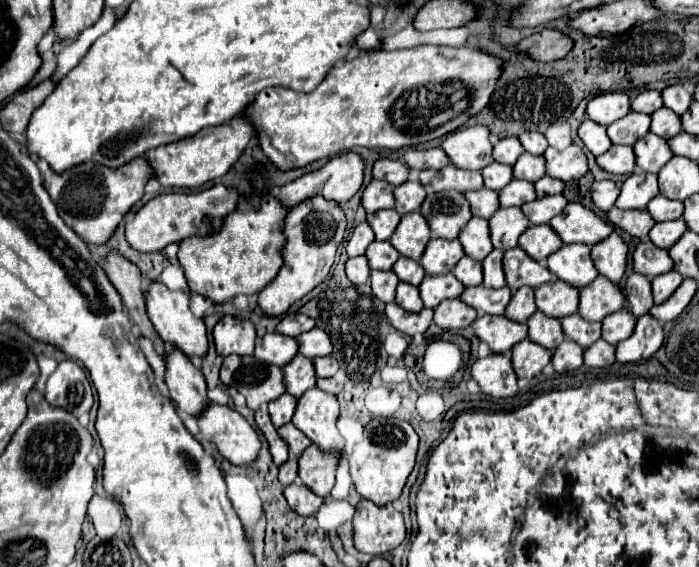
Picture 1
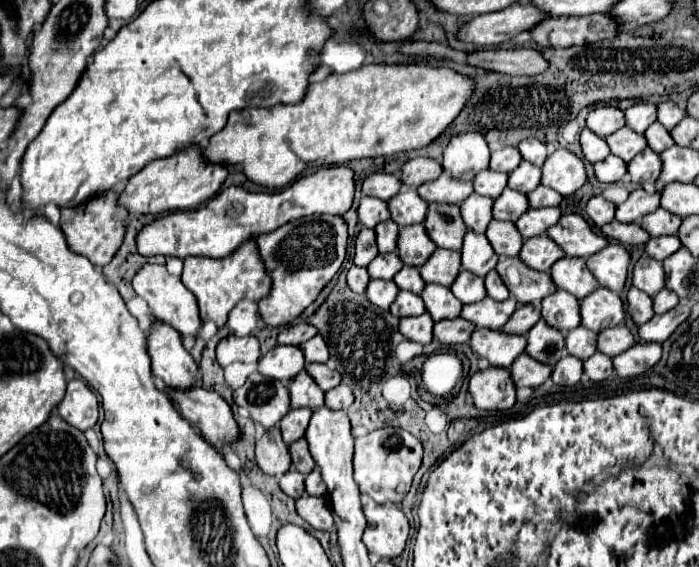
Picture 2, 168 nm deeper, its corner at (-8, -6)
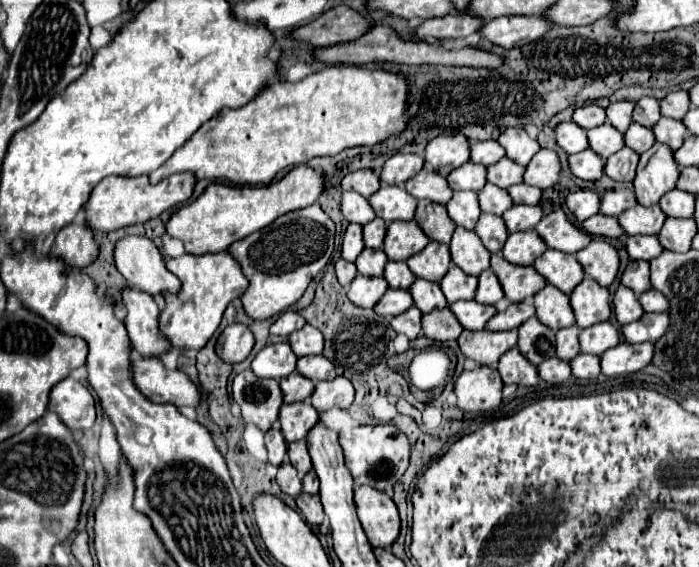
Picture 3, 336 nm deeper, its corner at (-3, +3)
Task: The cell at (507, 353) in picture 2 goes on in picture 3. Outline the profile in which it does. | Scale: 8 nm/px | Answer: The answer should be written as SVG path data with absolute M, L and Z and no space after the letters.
M462 331L462 335L458 337L458 345L464 357L474 359L478 365L496 367L498 359L516 345L516 337L516 331Z

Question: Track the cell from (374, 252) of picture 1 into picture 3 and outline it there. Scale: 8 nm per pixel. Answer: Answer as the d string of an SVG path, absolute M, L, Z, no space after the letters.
M364 249L356 259L356 269L366 277L380 277L384 273L384 265L388 263L382 249Z

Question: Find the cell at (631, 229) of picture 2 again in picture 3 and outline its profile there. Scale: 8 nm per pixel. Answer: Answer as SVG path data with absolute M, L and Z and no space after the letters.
M598 213L598 215L594 215L594 217L586 219L586 221L582 221L582 229L586 233L594 235L594 237L608 237L608 239L612 237L614 239L614 237L622 235L622 229L620 229L616 217L604 217L602 213Z

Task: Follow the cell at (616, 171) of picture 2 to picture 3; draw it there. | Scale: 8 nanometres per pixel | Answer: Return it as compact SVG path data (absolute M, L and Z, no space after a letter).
M584 149L576 155L568 155L568 165L570 165L570 171L584 181L596 181L604 173L604 159L596 157L592 149Z

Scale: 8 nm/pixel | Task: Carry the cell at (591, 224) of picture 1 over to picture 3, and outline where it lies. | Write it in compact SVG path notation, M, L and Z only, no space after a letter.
M552 211L550 215L542 217L536 225L536 233L544 239L548 249L556 249L562 253L578 253L592 241L588 233L568 221L564 211Z

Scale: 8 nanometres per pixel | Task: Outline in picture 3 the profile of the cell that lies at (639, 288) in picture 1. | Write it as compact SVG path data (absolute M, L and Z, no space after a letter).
M620 285L616 289L616 295L612 299L612 309L614 309L614 315L616 315L616 321L620 325L628 325L632 321L638 321L644 311L640 309L640 303L638 303L638 297L632 293L632 289Z

